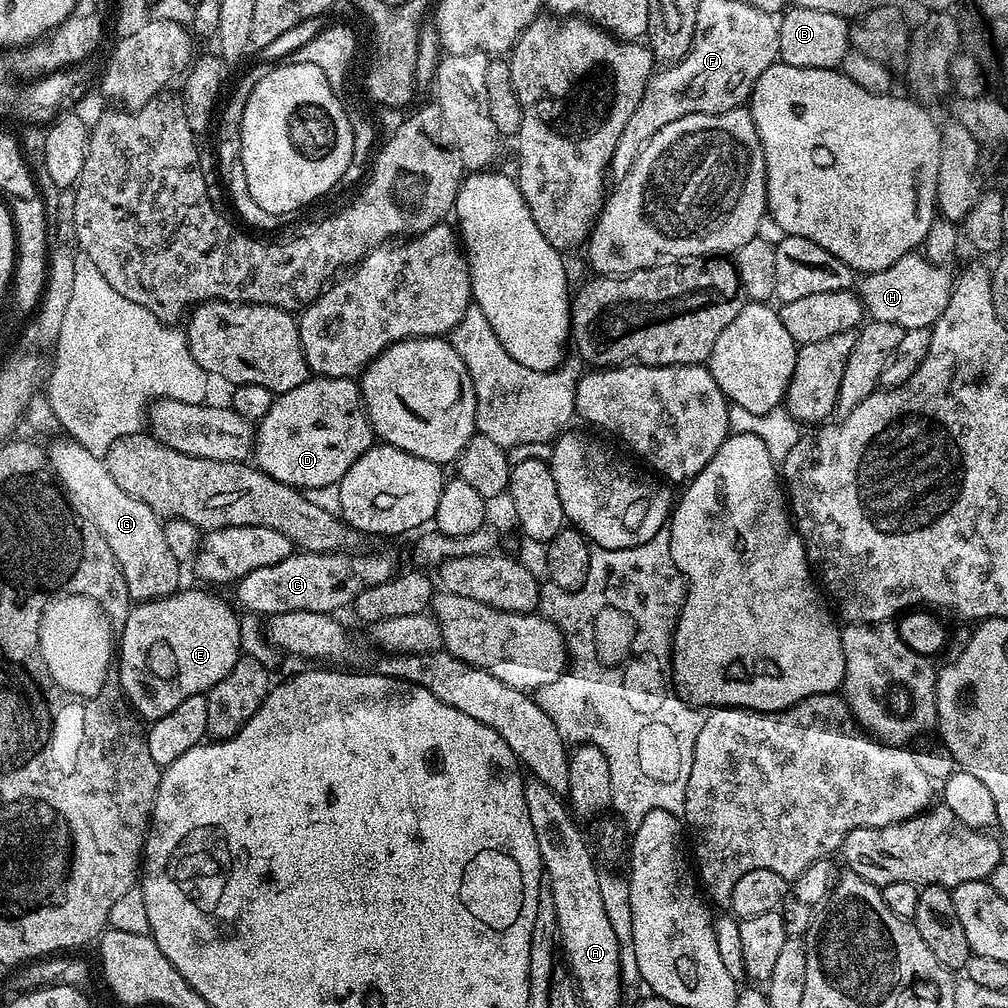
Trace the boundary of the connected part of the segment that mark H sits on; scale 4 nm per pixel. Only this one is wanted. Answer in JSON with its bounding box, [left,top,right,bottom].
[858,254,954,331]

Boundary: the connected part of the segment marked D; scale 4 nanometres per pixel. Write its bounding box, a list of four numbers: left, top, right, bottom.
[254,375,374,489]

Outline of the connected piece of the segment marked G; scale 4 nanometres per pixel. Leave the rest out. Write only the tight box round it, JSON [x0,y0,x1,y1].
[47,438,181,602]

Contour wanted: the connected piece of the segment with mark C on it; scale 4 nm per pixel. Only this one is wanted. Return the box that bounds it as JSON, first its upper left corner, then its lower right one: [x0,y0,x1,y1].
[234,552,394,618]

